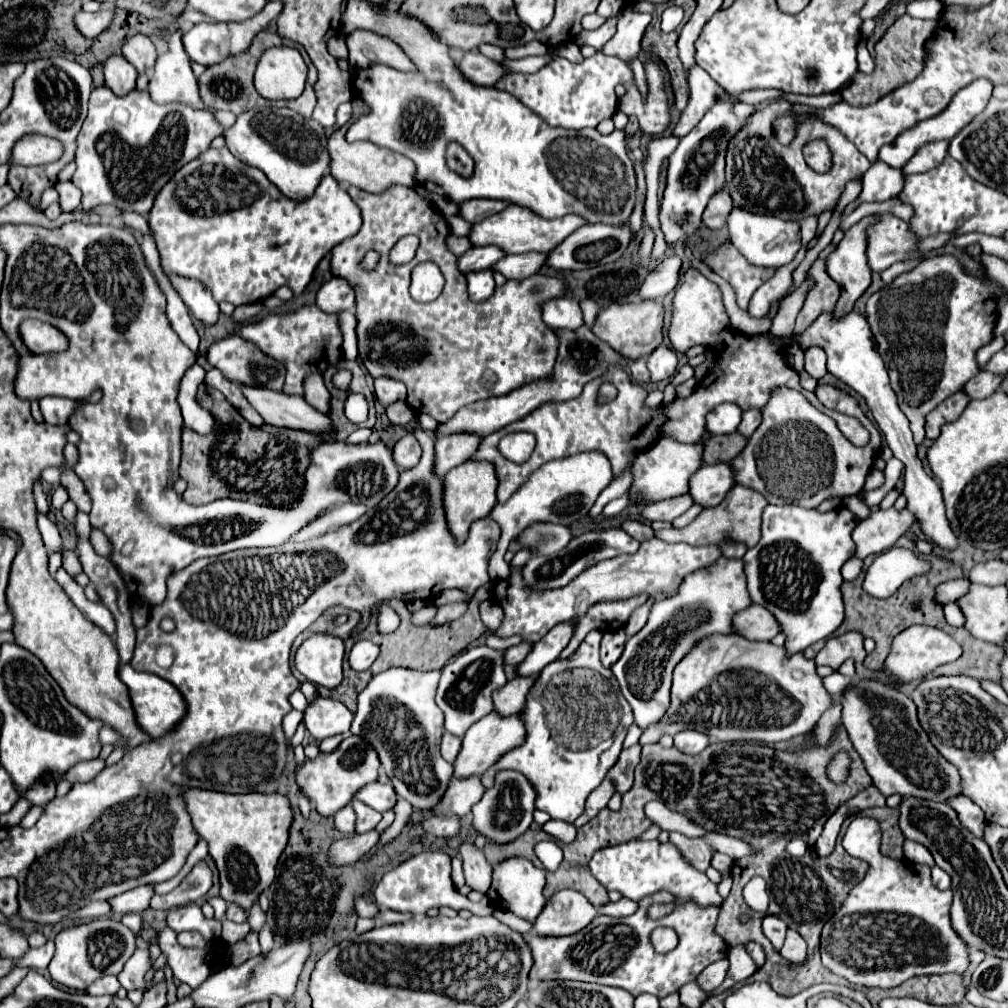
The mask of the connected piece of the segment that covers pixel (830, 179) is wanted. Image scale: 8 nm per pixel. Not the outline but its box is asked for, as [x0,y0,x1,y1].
[726,101,870,221]

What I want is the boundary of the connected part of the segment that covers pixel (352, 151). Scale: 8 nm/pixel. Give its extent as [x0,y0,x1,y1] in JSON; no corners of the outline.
[328,101,416,193]

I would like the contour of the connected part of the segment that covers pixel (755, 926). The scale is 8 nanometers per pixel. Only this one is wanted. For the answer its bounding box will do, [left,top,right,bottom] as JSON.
[544,725,872,995]

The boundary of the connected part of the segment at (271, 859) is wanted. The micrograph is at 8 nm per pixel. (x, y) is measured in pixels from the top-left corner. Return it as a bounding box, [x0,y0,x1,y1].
[186,789,294,913]

